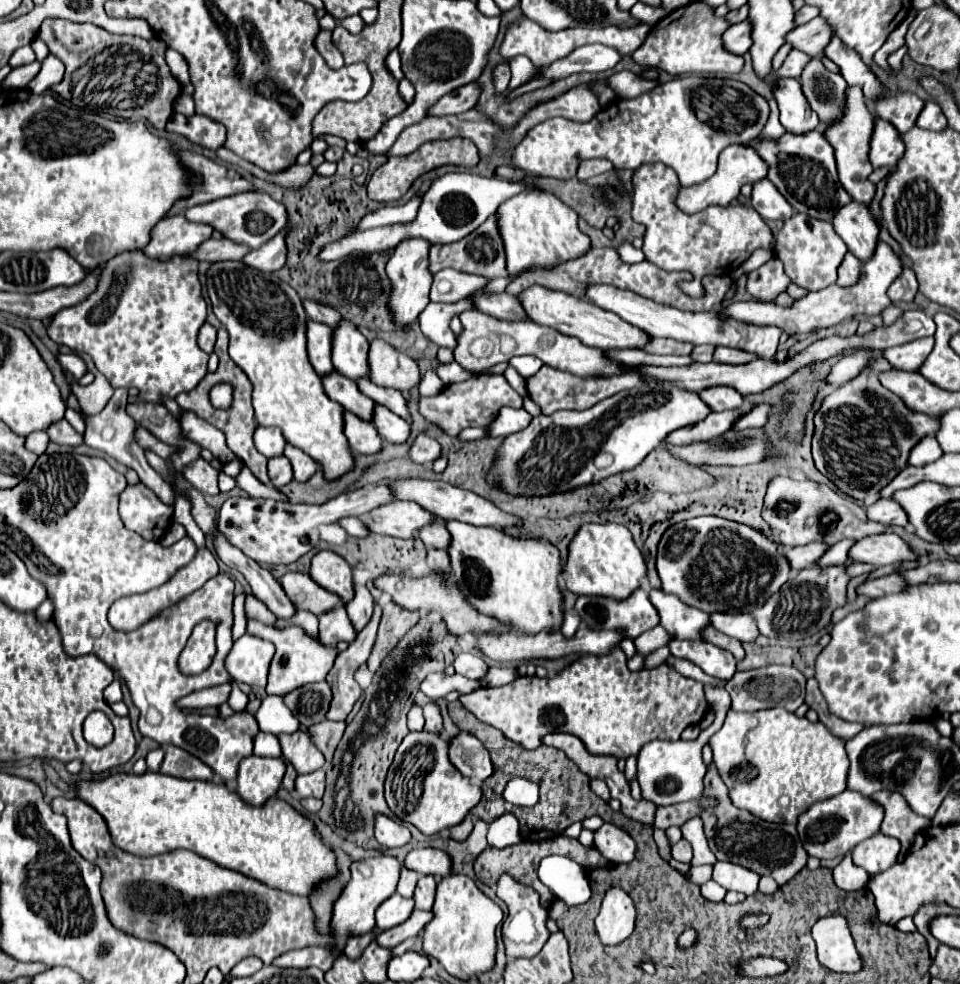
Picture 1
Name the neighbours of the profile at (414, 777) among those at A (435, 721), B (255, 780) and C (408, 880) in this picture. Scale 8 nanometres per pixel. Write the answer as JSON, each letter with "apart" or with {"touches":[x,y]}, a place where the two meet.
{"A":{"touches":[431,730]},"B":"apart","C":"apart"}

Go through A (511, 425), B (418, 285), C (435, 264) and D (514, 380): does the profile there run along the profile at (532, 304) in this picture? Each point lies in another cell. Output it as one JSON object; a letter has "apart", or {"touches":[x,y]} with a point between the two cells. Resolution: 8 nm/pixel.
{"A":"apart","B":"apart","C":"apart","D":"apart"}

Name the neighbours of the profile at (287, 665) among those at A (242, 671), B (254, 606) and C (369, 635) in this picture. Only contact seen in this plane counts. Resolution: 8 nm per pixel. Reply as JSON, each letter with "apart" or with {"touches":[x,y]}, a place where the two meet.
{"A":{"touches":[272,657]},"B":{"touches":[260,623]},"C":{"touches":[331,666]}}

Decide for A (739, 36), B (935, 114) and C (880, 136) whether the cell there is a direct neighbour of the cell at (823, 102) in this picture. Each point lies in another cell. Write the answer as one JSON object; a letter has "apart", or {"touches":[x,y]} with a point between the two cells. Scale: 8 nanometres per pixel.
{"A":"apart","B":"apart","C":"apart"}

